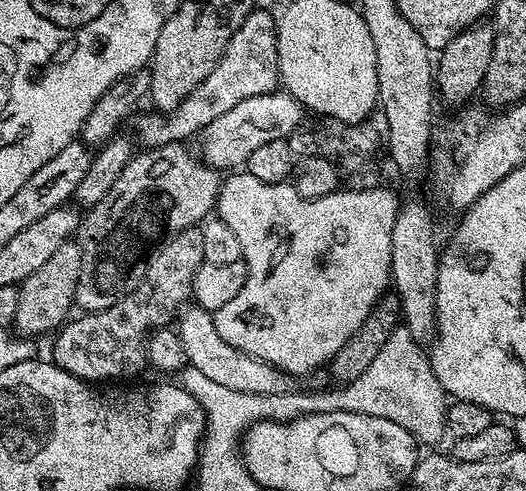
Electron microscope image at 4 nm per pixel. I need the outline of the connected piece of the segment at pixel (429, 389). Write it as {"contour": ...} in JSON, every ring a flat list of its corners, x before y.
{"contour":[[404,324,390,332,390,338,376,353,371,366,354,382,336,388,328,394,321,390,318,394,303,392,303,414,322,414,332,410,354,410,360,414,383,416,403,424,407,432,425,448,433,448,437,441,446,437,445,408,447,395,439,384,435,372,429,366,429,356,422,343,416,342]]}

